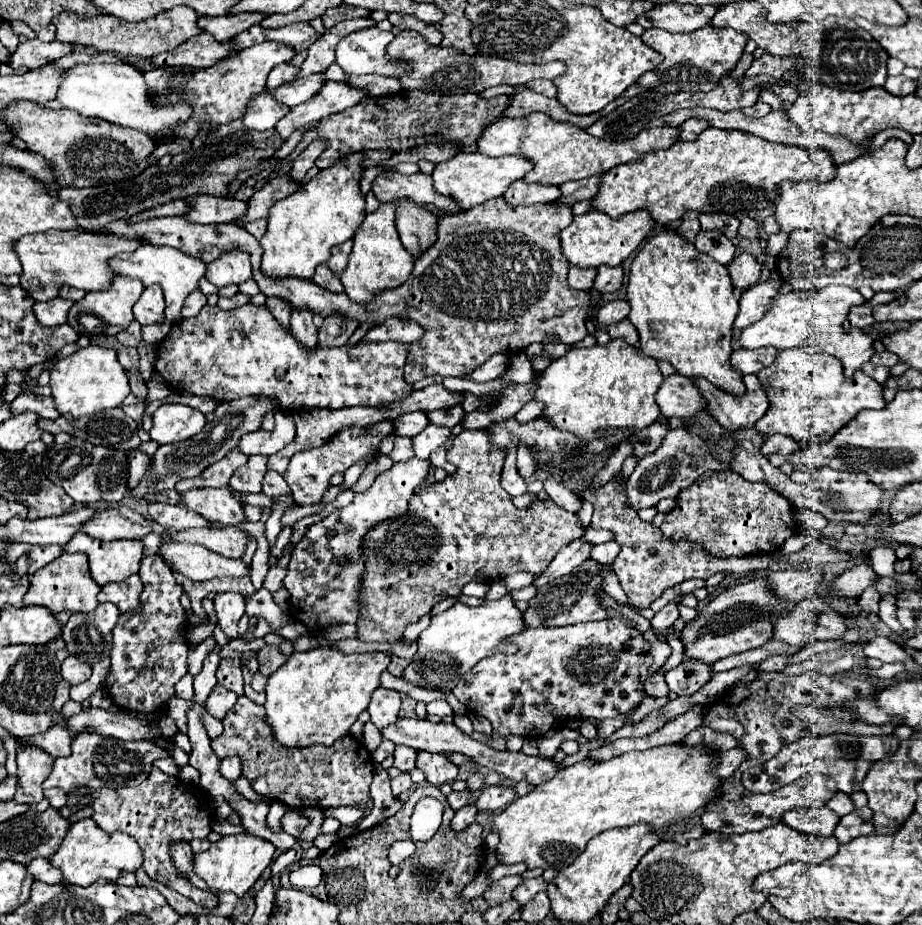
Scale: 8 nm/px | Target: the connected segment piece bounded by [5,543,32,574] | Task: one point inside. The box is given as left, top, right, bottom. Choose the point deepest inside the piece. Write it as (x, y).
(16, 550)

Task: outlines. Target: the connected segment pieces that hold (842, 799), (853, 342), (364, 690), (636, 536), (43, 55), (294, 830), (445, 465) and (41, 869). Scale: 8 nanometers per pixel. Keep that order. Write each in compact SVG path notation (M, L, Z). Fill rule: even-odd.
M835 793L835 795L827 801L827 807L831 807L839 817L843 817L843 815L847 815L847 813L851 813L851 811L855 809L853 801L851 801L849 795L845 795L845 793Z
M829 285L819 291L799 291L799 293L779 295L775 305L771 307L771 313L765 315L761 321L745 327L741 331L739 341L747 349L769 347L769 345L773 345L777 349L817 345L823 351L841 359L841 363L845 367L845 377L851 377L875 353L873 341L887 335L885 331L867 333L858 329L857 338L843 327L843 317L847 315L847 309L851 309L853 305L863 305L863 303L865 303L865 297L859 291L849 289L845 285Z
M317 647L303 653L293 653L285 665L281 665L267 681L267 721L273 727L273 735L281 745L287 747L309 747L313 743L333 745L349 733L351 725L357 721L357 715L367 709L371 693L379 687L381 671L389 665L389 655L385 653L353 653L345 655L337 647Z
M619 475L609 481L605 487L599 491L583 491L581 499L587 499L593 503L595 513L591 527L593 529L609 529L615 533L615 541L621 545L621 553L617 555L613 563L613 571L619 577L619 583L623 591L627 593L629 601L635 607L647 609L655 599L663 595L669 587L675 587L687 579L709 579L715 573L747 573L747 571L757 571L765 569L771 561L765 561L765 555L755 555L755 557L737 557L737 559L717 559L709 553L703 553L701 547L689 545L685 541L673 543L661 539L659 527L651 523L643 523L633 509L625 505L625 487L619 481Z
M39 39L25 41L17 47L17 51L11 55L11 67L13 69L37 69L41 65L53 63L63 55L73 53L71 43L61 43L61 41L51 41L43 43Z
M287 809L287 813L285 813L283 819L281 819L281 829L283 829L285 833L289 833L289 835L293 835L293 837L299 839L299 833L305 829L307 823L309 823L309 821L307 821L305 817L301 817L299 811Z
M441 446L430 454L429 459L433 466L443 468L448 474L453 474L457 468L455 465L447 462L446 453L445 447Z
M39 857L37 861L31 861L31 863L27 865L27 869L29 869L29 873L33 873L33 877L35 877L37 881L41 881L41 883L47 883L47 885L61 885L61 883L65 883L61 871L55 869L55 867L49 863L49 859L41 859L41 857Z

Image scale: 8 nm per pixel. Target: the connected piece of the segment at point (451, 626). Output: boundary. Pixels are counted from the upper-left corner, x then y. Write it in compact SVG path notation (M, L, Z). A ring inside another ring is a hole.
M509 593L503 595L501 599L485 601L477 607L455 603L441 615L435 615L431 619L431 625L421 633L417 641L419 649L411 665L405 669L403 679L427 689L447 693L481 659L495 653L515 653L519 647L507 643L507 637L521 633L525 629L527 627L523 623L523 613L515 607L515 601L511 599Z

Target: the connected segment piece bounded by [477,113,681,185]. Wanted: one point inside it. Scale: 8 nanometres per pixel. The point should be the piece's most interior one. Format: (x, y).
(561, 152)

